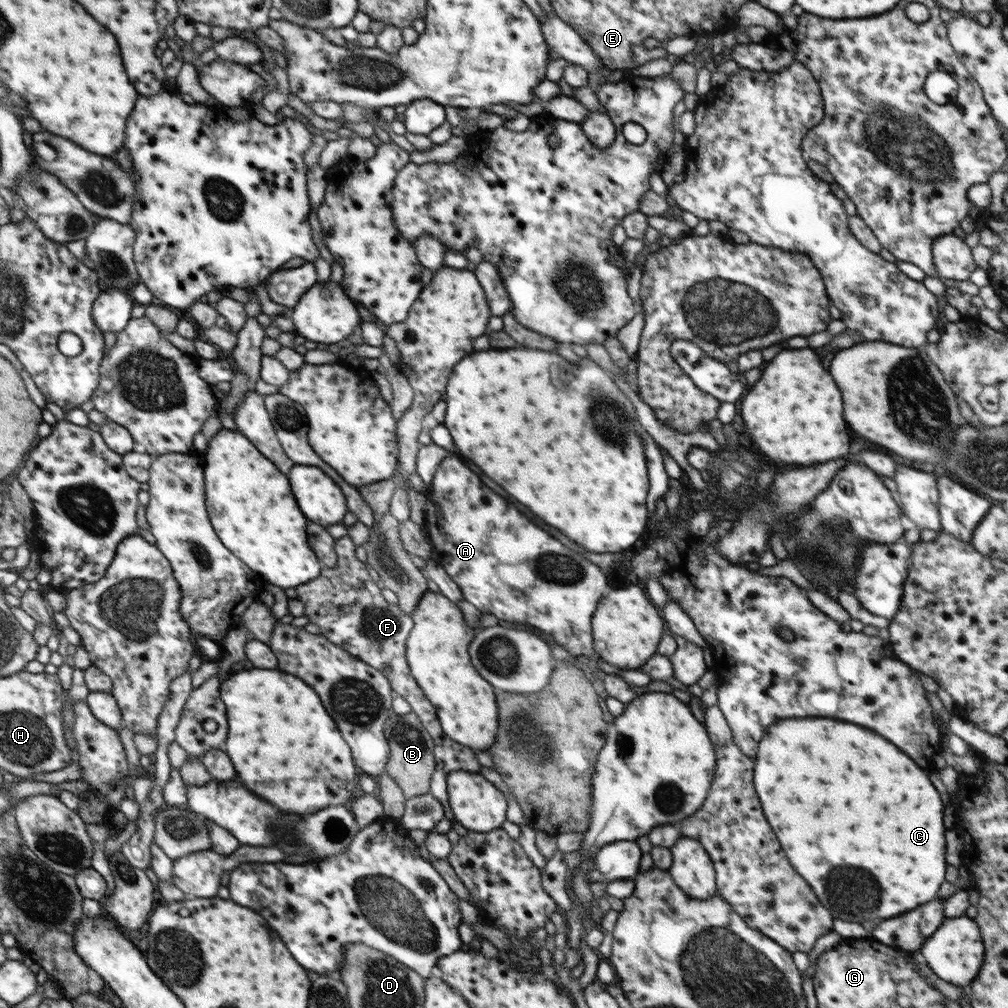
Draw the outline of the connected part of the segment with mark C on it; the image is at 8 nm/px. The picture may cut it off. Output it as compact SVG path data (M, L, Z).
M788 718L767 728L760 739L760 748L755 756L754 786L758 792L758 798L762 802L763 814L768 818L772 830L776 832L781 847L788 857L790 864L796 872L804 878L815 892L818 900L832 914L833 918L840 918L846 922L862 922L858 916L874 920L874 918L894 918L908 910L914 910L930 900L934 900L936 892L944 884L944 872L946 872L946 828L944 828L944 814L942 814L942 800L938 790L932 786L928 774L916 766L904 752L900 752L896 746L892 746L886 738L874 734L872 730L866 730L862 726L850 724L850 722L838 722L830 718Z

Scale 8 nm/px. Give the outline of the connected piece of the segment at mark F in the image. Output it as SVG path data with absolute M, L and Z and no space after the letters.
M345 535L335 540L337 563L333 567L321 567L320 576L306 584L297 586L297 599L303 602L305 615L310 624L316 624L320 633L332 644L349 652L354 658L365 662L371 668L381 670L390 682L394 695L404 698L411 706L411 713L418 716L423 728L430 734L433 742L435 771L431 778L432 793L445 808L445 816L454 824L454 814L451 811L447 793L447 774L455 770L471 773L481 771L481 765L473 751L448 737L436 715L432 705L424 695L420 686L412 676L407 661L407 638L413 629L414 621L411 614L406 614L397 604L390 604L376 585L366 563L358 560L355 555L357 546Z

